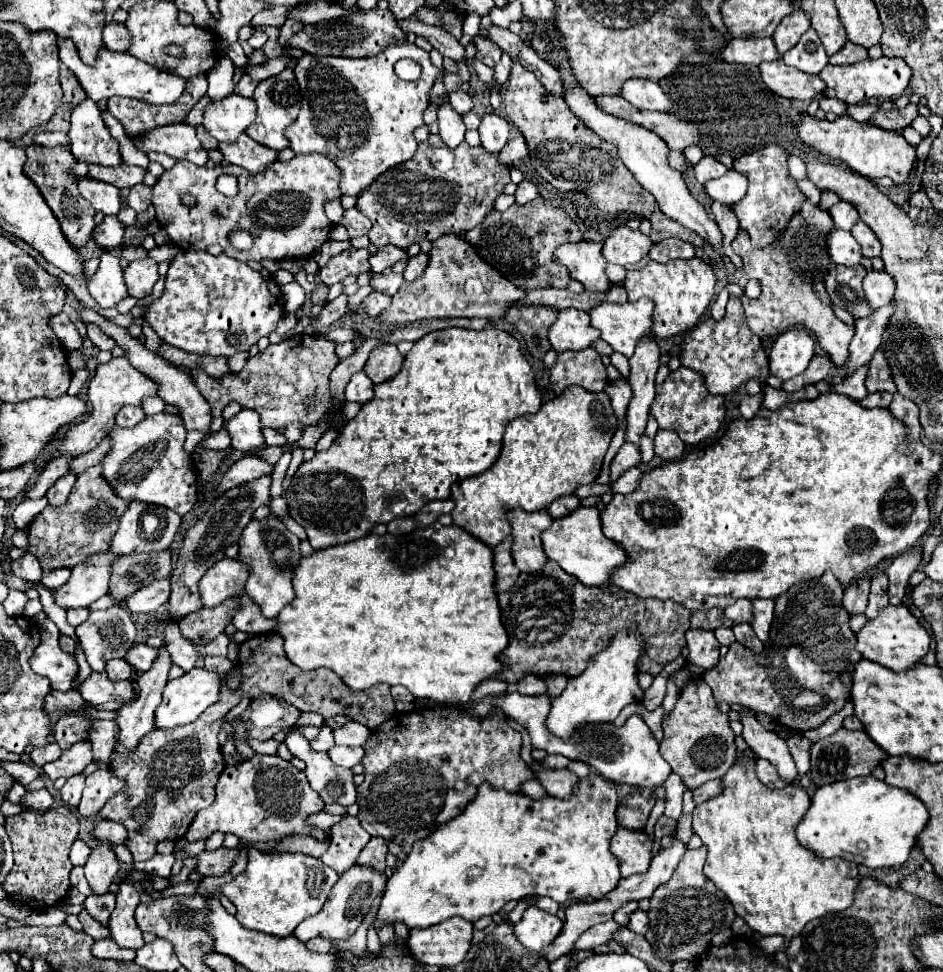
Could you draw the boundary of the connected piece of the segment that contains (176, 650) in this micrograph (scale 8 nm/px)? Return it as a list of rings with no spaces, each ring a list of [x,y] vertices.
[[[171,616],[165,626],[163,626],[163,634],[165,634],[165,648],[173,660],[173,664],[181,666],[185,672],[195,668],[197,662],[197,652],[195,646],[181,636],[179,632],[179,622]]]

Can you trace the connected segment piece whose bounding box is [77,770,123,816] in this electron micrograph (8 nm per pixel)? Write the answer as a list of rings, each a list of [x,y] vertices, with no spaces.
[[[95,770],[93,774],[87,776],[83,798],[81,798],[81,804],[77,806],[79,814],[83,816],[97,814],[103,808],[103,804],[111,796],[115,796],[115,792],[119,792],[121,786],[123,786],[123,780],[117,780],[109,770]]]

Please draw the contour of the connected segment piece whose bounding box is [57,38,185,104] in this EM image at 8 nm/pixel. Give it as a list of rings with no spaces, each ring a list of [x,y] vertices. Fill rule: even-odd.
[[[57,38],[57,46],[59,46],[61,62],[77,76],[79,84],[83,86],[83,90],[93,102],[107,100],[111,96],[127,96],[127,98],[137,98],[137,100],[145,100],[151,104],[173,104],[183,94],[183,88],[185,88],[183,78],[171,72],[161,72],[141,60],[135,60],[131,54],[111,52],[107,48],[101,48],[93,64],[83,64],[71,40]]]

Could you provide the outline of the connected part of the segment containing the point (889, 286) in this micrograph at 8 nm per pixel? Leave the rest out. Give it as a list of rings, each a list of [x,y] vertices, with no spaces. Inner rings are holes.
[[[871,270],[863,280],[863,290],[865,290],[865,300],[869,308],[877,310],[881,306],[887,306],[893,300],[895,282],[885,270]]]

